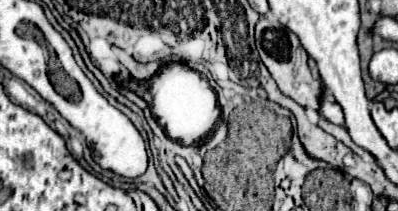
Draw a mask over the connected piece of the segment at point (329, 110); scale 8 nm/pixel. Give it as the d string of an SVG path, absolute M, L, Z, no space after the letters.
M321 98L319 100L319 114L323 116L323 118L327 118L329 122L333 122L333 124L343 124L343 110L339 108L339 104L335 102L335 100L325 100L325 98Z

